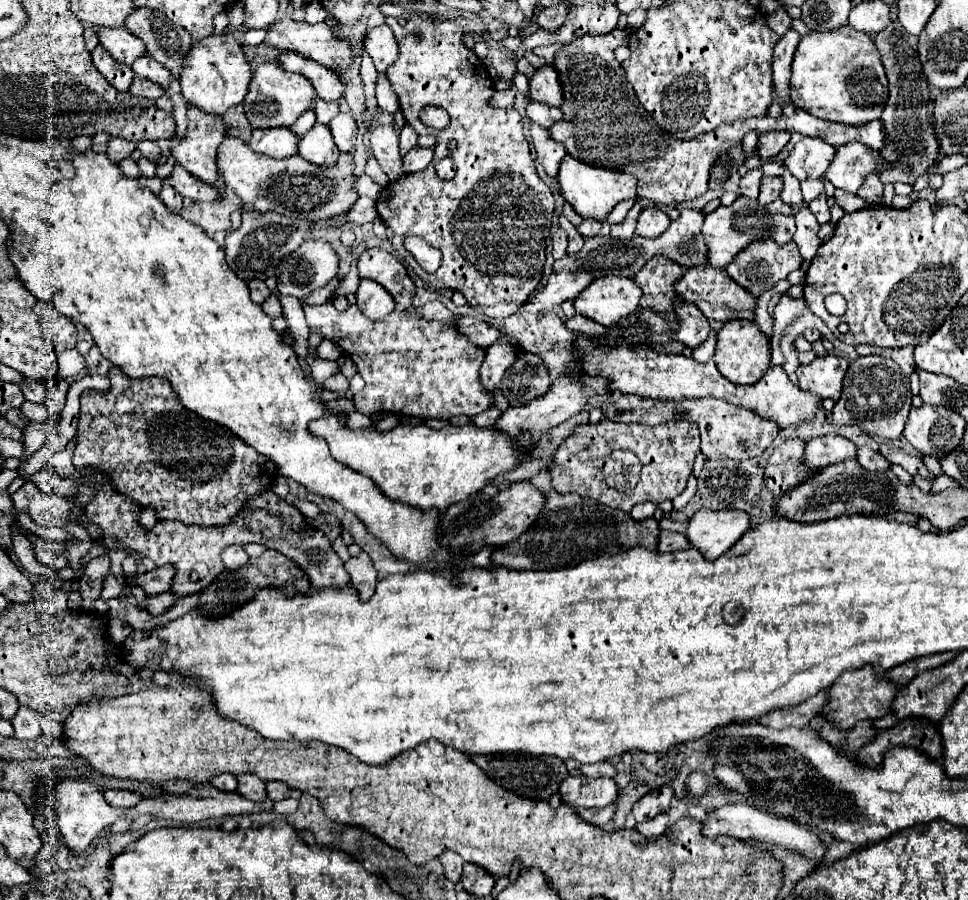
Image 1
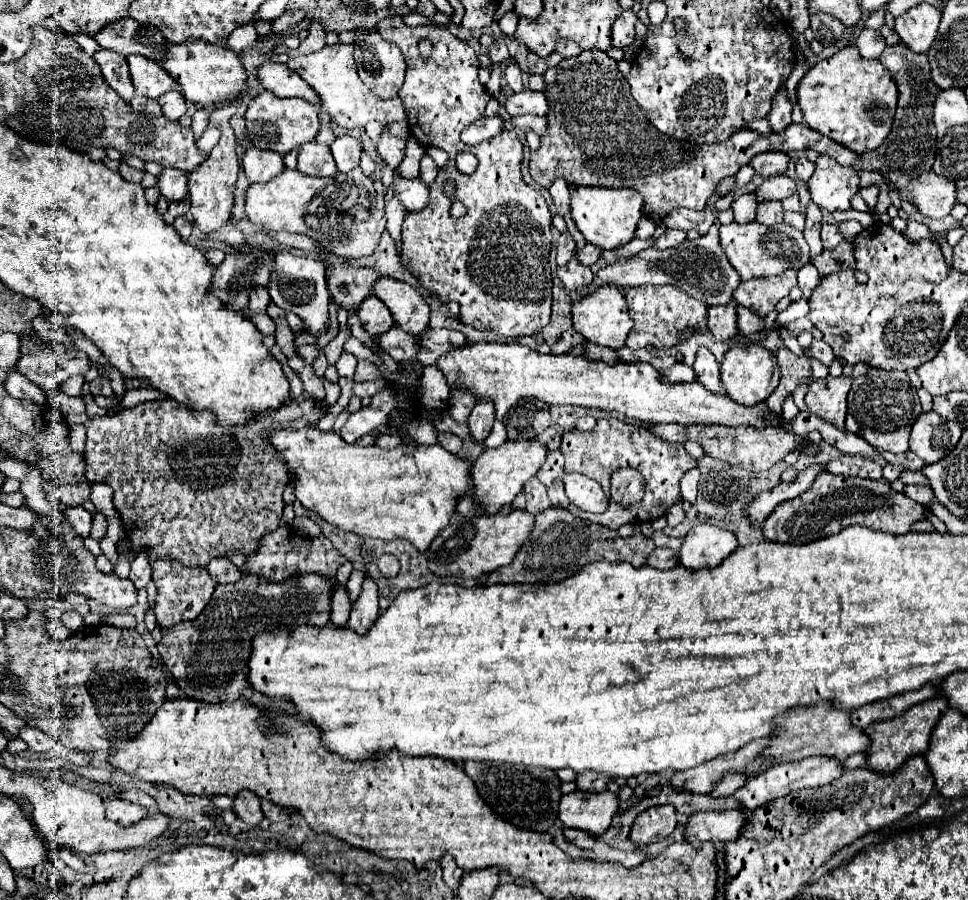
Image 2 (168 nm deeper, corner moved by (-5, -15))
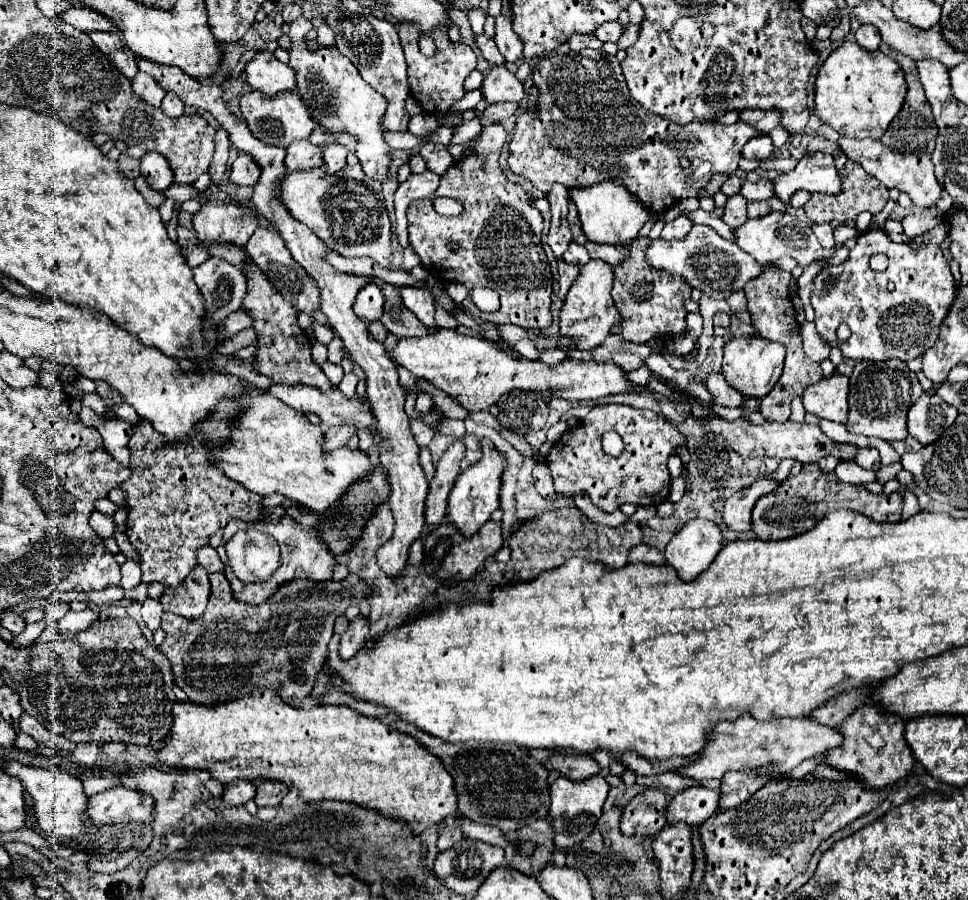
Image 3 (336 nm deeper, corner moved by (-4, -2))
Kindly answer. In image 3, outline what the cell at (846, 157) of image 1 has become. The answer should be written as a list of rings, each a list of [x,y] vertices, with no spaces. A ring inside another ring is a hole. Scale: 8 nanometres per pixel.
[[[814,152],[800,158],[798,166],[774,180],[776,196],[782,202],[788,202],[796,190],[838,194],[840,192],[840,174],[834,166],[834,156],[826,152]]]

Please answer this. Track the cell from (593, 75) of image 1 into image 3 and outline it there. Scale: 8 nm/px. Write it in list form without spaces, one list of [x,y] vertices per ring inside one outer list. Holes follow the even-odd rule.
[[[580,50],[566,54],[552,54],[536,62],[532,70],[532,80],[540,90],[538,98],[538,116],[530,116],[522,112],[516,122],[516,132],[512,142],[508,144],[508,168],[514,174],[526,176],[536,188],[544,194],[550,192],[554,182],[560,182],[568,188],[592,186],[604,180],[618,180],[632,190],[632,194],[652,212],[664,212],[674,206],[682,198],[696,198],[702,188],[698,182],[694,186],[686,186],[684,178],[698,168],[700,162],[712,164],[712,174],[726,172],[734,174],[738,162],[742,158],[742,148],[748,140],[760,136],[762,132],[748,122],[736,122],[726,126],[722,122],[692,122],[686,126],[672,124],[656,114],[644,110],[632,96],[626,86],[620,62],[616,56],[606,54],[604,50]],[[686,156],[690,160],[688,168],[680,166],[680,158]]]

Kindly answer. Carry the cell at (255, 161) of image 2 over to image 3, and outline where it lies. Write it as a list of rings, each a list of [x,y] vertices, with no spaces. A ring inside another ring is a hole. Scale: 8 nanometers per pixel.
[[[240,154],[232,164],[230,180],[234,184],[252,186],[256,182],[256,178],[260,178],[260,166],[256,166],[256,162],[252,162],[252,158],[248,158],[248,154]]]

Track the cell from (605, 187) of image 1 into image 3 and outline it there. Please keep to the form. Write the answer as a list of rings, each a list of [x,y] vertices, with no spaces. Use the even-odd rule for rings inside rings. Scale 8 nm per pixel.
[[[606,180],[586,188],[572,188],[570,200],[578,208],[578,216],[582,222],[582,230],[590,242],[598,244],[628,244],[632,242],[640,228],[648,222],[648,208],[620,182]]]

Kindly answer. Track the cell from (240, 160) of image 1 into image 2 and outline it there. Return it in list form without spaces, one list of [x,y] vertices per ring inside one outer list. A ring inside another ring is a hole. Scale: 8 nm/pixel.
[[[359,167],[349,171],[349,175],[339,175],[339,179],[309,177],[293,169],[283,171],[269,183],[253,183],[247,191],[245,213],[249,221],[267,231],[307,235],[343,259],[359,259],[375,253],[379,237],[385,231],[383,197],[385,193],[377,193],[373,181]]]

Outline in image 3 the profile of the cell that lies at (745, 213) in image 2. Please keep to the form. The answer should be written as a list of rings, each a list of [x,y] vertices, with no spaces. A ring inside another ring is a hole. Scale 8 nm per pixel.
[[[740,192],[734,194],[734,196],[730,196],[728,202],[726,202],[726,206],[724,206],[724,216],[722,216],[722,220],[724,220],[730,228],[742,226],[742,224],[746,222],[746,218],[748,218],[746,204],[748,204],[748,200],[746,200]]]

